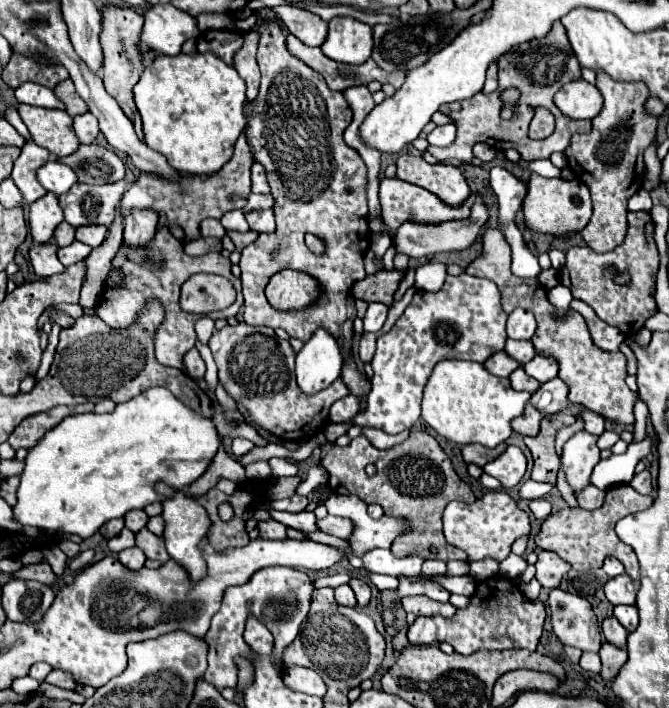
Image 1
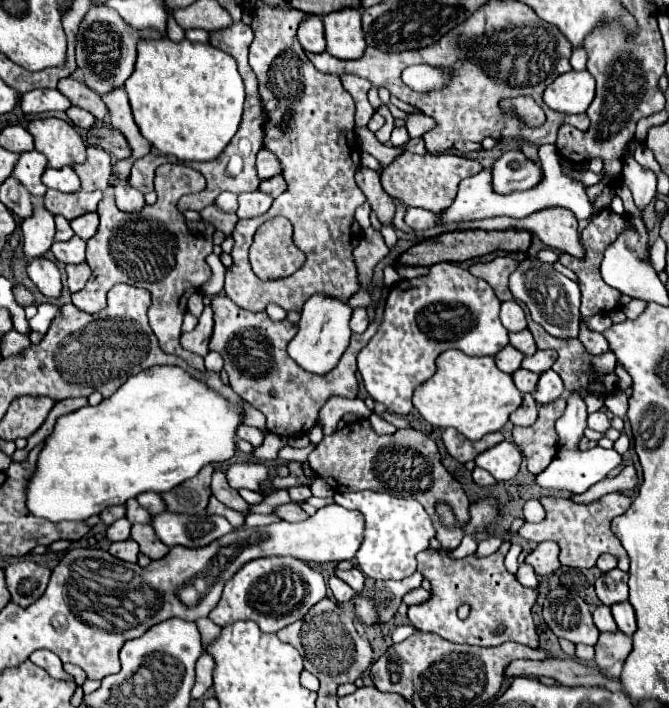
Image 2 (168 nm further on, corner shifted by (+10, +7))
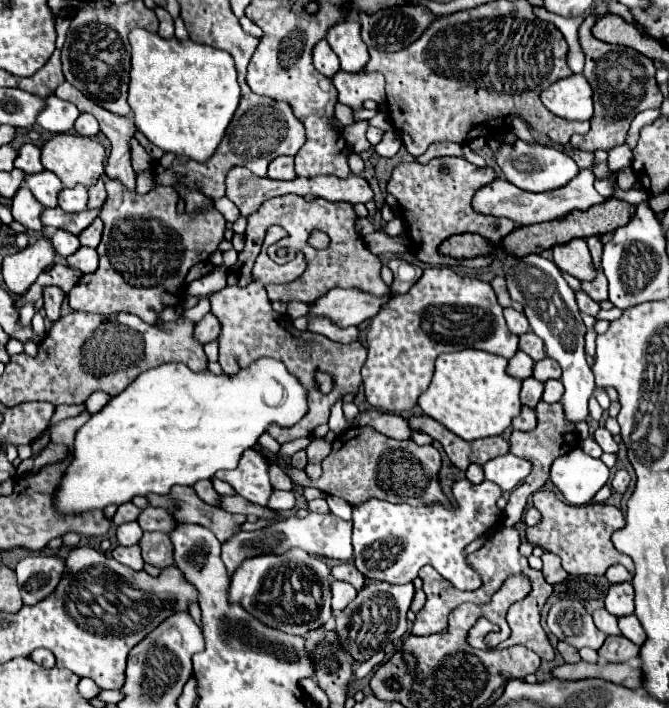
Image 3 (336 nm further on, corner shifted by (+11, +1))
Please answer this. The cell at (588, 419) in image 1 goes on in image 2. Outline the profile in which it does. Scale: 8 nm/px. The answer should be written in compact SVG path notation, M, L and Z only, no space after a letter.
M594 412L594 414L588 416L588 428L604 434L610 428L610 420L608 420L608 416L604 412Z

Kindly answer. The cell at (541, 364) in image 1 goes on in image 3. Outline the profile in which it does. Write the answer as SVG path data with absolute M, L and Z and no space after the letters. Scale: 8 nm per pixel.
M543 358L533 366L533 378L539 382L547 382L551 378L561 378L561 366L553 358Z

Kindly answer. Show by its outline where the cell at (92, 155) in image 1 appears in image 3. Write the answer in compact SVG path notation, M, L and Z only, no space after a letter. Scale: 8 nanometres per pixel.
M101 176L101 178L97 180L97 184L89 186L87 192L89 192L87 208L101 208L101 204L103 204L105 198L107 198L107 194L105 194L105 176Z

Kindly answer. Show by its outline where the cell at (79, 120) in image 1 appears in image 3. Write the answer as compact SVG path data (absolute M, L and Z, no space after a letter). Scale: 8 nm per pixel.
M79 114L79 118L73 124L73 130L81 136L95 136L99 132L99 124L91 114Z

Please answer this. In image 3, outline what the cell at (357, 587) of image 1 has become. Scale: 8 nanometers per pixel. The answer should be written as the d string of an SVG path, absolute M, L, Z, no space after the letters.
M339 564L339 566L333 566L331 574L333 574L333 578L337 578L337 580L349 582L355 590L361 590L363 584L365 584L365 578L361 576L361 572L357 572L357 570L353 568L353 564Z

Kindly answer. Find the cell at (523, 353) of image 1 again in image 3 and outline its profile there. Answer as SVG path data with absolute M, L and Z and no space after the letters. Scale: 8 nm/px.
M525 332L523 336L519 336L519 350L523 350L527 356L531 356L535 362L545 358L545 348L543 342L533 334L533 332Z

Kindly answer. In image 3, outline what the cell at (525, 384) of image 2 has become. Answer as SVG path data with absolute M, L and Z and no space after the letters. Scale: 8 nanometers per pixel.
M525 378L523 380L523 386L521 386L521 402L525 406L535 406L539 400L541 400L541 394L543 394L543 384L537 382L535 378Z

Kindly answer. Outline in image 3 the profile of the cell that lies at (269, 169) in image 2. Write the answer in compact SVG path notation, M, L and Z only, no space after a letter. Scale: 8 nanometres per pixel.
M277 156L267 170L267 176L273 180L293 180L297 178L293 170L293 156Z

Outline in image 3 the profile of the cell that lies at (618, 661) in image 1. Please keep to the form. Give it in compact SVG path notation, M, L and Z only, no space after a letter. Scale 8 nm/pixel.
M607 636L605 644L599 648L599 658L605 662L627 662L639 654L639 646L635 646L631 640L625 640L625 636Z

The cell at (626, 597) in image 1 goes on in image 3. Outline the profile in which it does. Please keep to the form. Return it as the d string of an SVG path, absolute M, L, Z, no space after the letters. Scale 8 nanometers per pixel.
M621 582L621 584L611 584L607 594L605 594L605 610L611 612L613 616L629 616L633 614L633 586L631 582Z

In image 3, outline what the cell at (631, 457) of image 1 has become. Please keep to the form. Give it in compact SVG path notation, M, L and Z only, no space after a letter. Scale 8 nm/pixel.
M575 448L559 456L551 466L549 480L569 504L587 504L601 486L607 484L611 470L583 450Z

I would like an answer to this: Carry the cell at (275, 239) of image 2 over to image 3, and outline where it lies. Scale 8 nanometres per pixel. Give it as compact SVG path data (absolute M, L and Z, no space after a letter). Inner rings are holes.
M271 226L265 234L261 252L255 260L253 266L253 280L247 288L239 288L239 286L225 286L223 290L215 292L209 296L211 300L211 312L217 316L217 320L221 322L221 334L219 334L219 364L223 368L223 372L227 376L235 376L241 372L241 368L249 368L255 360L259 358L273 358L285 364L285 368L299 378L299 382L307 388L307 404L309 404L309 412L293 426L289 428L281 428L277 424L269 426L269 434L279 442L291 442L303 436L311 436L313 430L319 424L325 424L329 420L329 410L331 406L343 398L345 394L357 394L359 384L361 384L361 366L367 358L367 348L361 342L351 342L351 344L341 344L341 342L333 342L327 336L315 334L311 340L305 340L301 336L295 336L289 332L289 328L285 328L279 320L279 316L273 312L271 302L267 298L267 290L265 286L269 284L287 284L297 280L305 268L305 256L301 252L297 252L295 260L279 266L275 264L269 254L267 248L271 244L275 244L277 240L285 238L287 232L281 226ZM317 372L325 372L333 378L333 388L329 394L323 394L315 382L315 374Z

